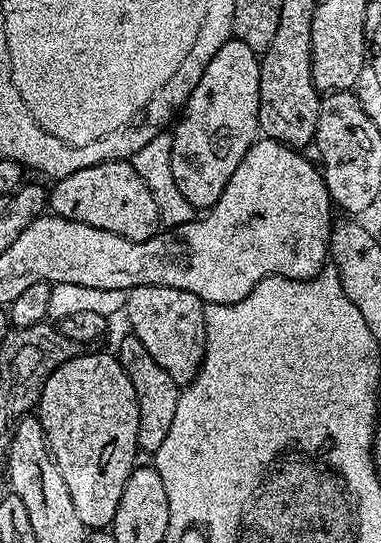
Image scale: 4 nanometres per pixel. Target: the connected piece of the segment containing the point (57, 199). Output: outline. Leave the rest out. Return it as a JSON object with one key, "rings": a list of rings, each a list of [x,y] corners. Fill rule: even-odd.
{"rings":[[[127,160],[99,163],[58,179],[49,190],[49,210],[50,213],[59,214],[63,218],[77,220],[93,228],[101,228],[105,232],[113,232],[117,236],[125,236],[125,240],[134,242],[149,240],[161,226],[154,190],[145,188],[145,180],[137,176]]]}

